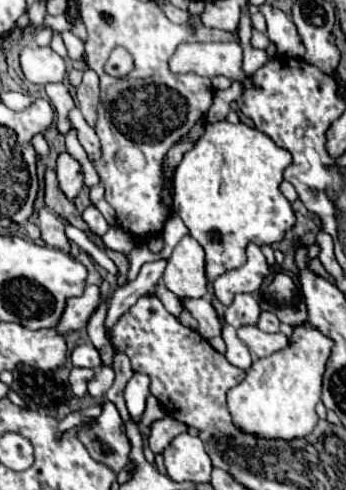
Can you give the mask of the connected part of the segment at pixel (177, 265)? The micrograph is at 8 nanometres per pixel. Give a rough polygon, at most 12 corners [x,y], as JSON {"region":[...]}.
{"region":[[190,235],[162,281],[178,297],[206,297],[206,259]]}

